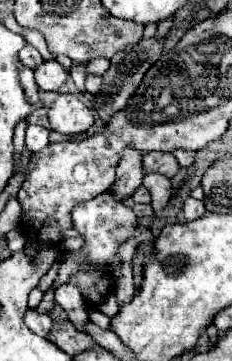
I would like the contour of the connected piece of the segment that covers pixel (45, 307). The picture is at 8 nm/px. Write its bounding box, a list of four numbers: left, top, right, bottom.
[33,290,54,314]

